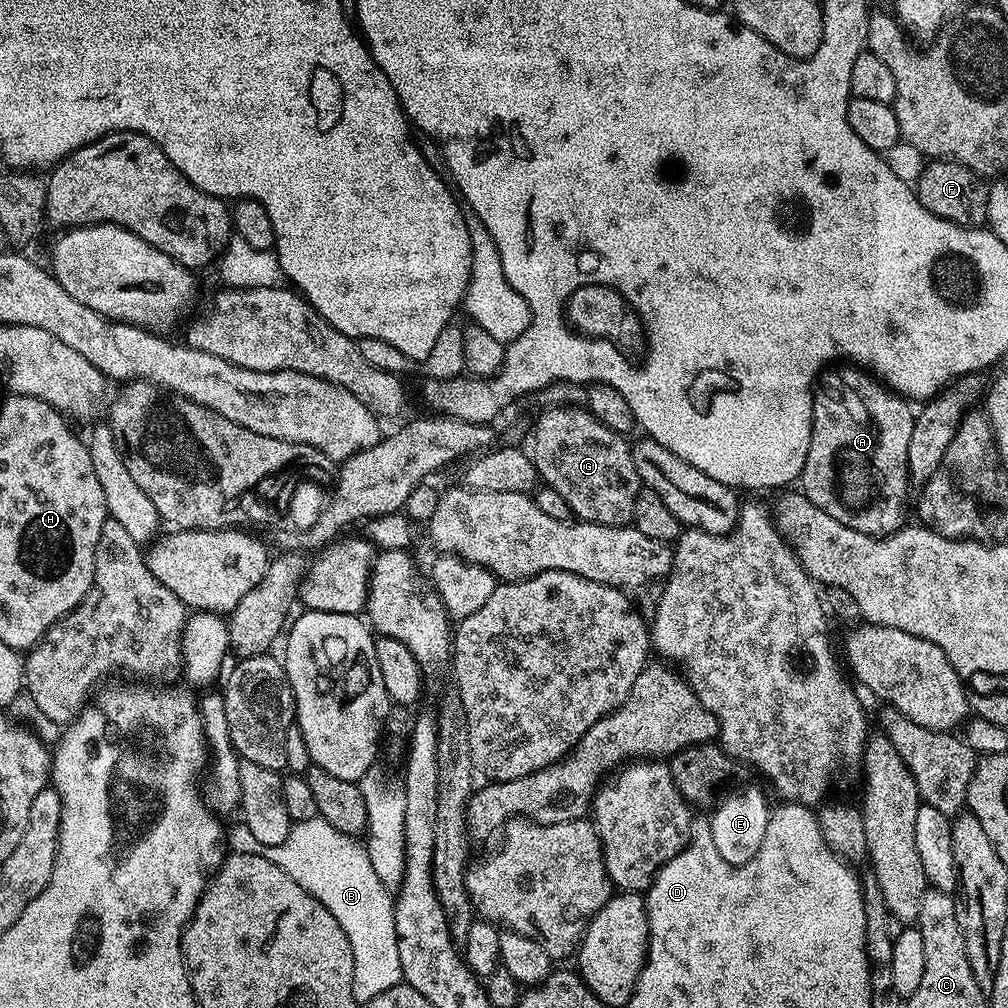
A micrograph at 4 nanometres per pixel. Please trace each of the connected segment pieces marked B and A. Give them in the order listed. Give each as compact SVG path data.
M315 816L306 822L293 823L290 834L286 834L286 839L278 842L278 846L259 846L259 848L254 838L254 833L250 831L250 826L246 826L242 822L236 822L236 825L230 828L230 831L227 833L226 844L232 852L237 852L238 854L254 854L259 851L261 856L270 858L270 862L282 866L286 870L286 874L290 874L290 878L294 878L294 882L298 882L298 886L302 886L302 890L311 892L314 898L318 898L318 902L322 902L322 906L326 906L326 910L330 910L330 914L334 914L334 918L338 918L338 926L342 926L342 930L346 930L346 938L350 938L350 950L354 950L354 986L352 989L354 990L354 998L357 1002L374 998L378 994L382 994L382 990L390 990L395 984L403 981L402 962L398 958L398 938L394 930L394 910L396 909L394 896L386 886L382 886L382 878L378 878L378 874L374 874L374 866L370 866L368 849L357 837L342 834L342 830L334 830L334 826L330 826L330 822L326 822L320 816Z
M829 366L825 368L820 373L812 393L810 450L806 454L806 466L798 481L805 498L814 502L814 506L818 506L818 510L826 510L826 514L830 514L830 518L838 518L838 522L842 522L842 526L850 526L867 536L888 536L891 532L897 532L900 528L905 527L904 507L908 504L908 492L910 493L906 453L910 451L910 434L914 431L915 421L913 405L905 397L899 396L891 388L877 380L871 372L859 366Z

